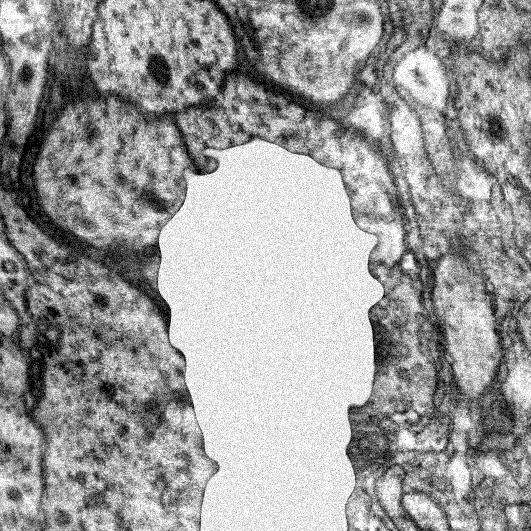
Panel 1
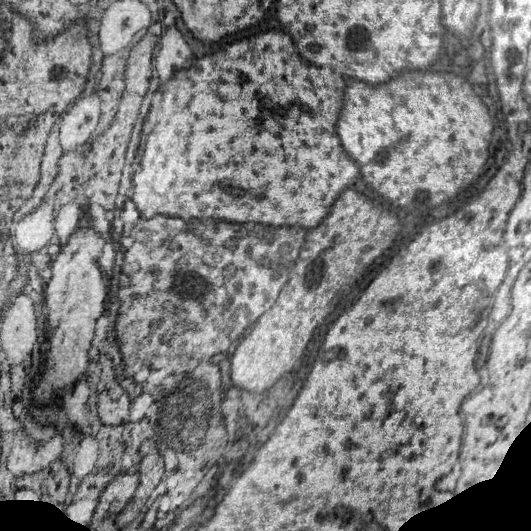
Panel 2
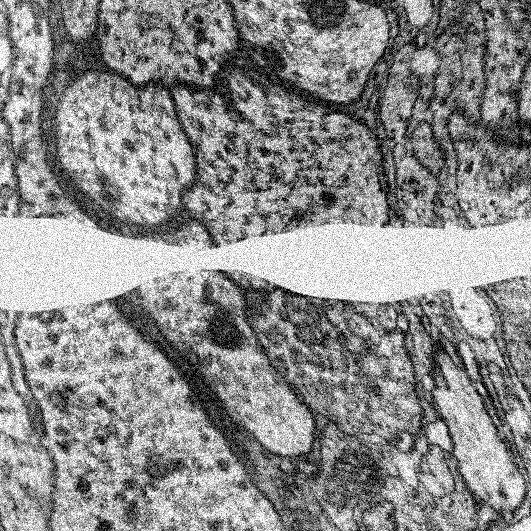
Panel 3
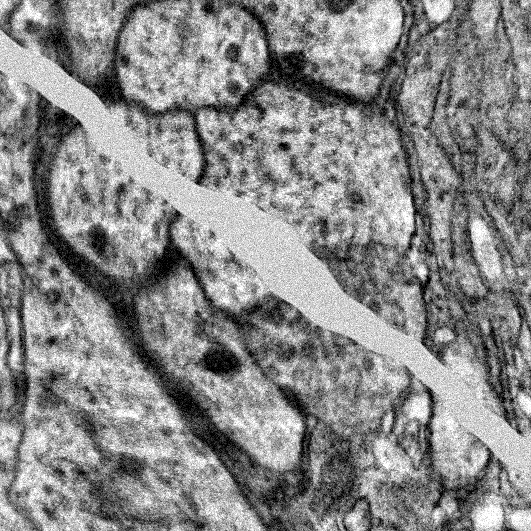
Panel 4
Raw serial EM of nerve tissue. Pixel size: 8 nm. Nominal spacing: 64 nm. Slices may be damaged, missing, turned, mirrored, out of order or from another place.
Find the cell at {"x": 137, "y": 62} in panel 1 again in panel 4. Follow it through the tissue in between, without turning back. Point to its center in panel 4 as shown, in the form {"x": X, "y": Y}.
{"x": 195, "y": 54}

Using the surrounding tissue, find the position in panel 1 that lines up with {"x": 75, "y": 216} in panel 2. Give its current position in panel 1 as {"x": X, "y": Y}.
{"x": 469, "y": 266}

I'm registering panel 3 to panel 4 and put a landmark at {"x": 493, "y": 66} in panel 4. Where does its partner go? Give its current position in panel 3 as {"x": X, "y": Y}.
{"x": 472, "y": 59}

